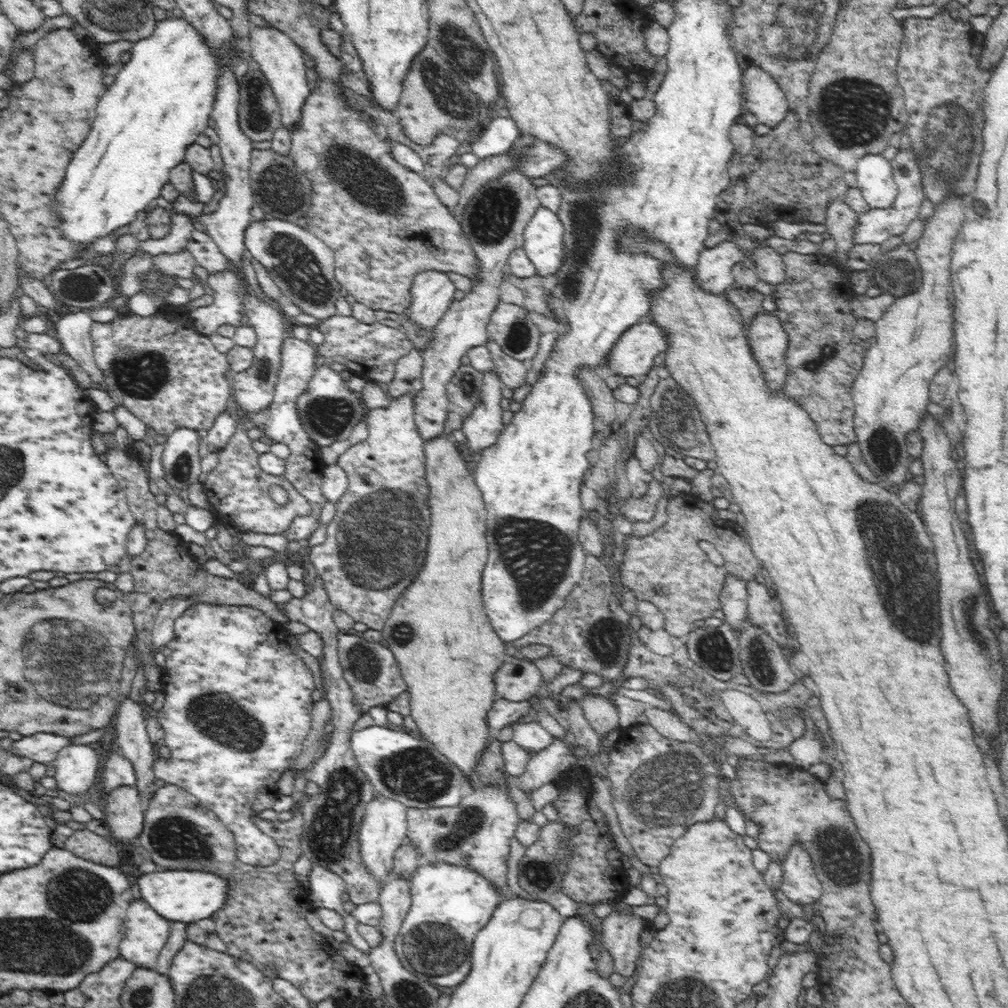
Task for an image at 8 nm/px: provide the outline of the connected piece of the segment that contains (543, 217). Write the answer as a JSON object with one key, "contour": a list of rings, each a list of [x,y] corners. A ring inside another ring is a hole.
{"contour":[[[543,206],[528,221],[522,248],[535,266],[536,276],[553,274],[560,268],[564,259],[564,231],[558,215]]]}

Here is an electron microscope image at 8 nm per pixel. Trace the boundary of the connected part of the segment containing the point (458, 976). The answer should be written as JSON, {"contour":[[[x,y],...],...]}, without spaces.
{"contour":[[[446,861],[421,862],[409,881],[411,906],[395,940],[396,954],[404,968],[418,974],[420,978],[426,978],[434,987],[456,989],[471,970],[470,954],[477,932],[488,924],[494,910],[505,898],[484,875],[464,865]]]}

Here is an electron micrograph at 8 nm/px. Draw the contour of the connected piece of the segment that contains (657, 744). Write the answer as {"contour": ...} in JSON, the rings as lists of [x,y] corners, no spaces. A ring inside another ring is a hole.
{"contour":[[[648,723],[619,730],[619,734],[614,749],[609,753],[608,763],[613,808],[617,812],[620,828],[632,845],[635,856],[648,866],[659,866],[658,862],[667,858],[672,843],[680,838],[690,825],[709,821],[715,817],[714,808],[722,802],[718,792],[720,776],[708,758],[708,752],[696,742],[673,741],[660,735]]]}

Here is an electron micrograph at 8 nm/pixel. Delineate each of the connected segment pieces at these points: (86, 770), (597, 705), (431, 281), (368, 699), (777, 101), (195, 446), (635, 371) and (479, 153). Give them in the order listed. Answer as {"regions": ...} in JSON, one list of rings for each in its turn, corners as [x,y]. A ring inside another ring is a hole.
{"regions":[[[[70,743],[61,748],[54,762],[56,772],[53,777],[61,795],[71,799],[90,792],[98,774],[98,762],[98,754],[90,745]]],[[[586,694],[582,696],[580,705],[583,708],[586,720],[600,739],[612,731],[619,730],[619,712],[612,701],[600,695]]],[[[421,270],[413,276],[411,301],[404,310],[404,317],[423,330],[433,331],[454,302],[456,289],[446,272]]],[[[339,633],[337,651],[344,679],[350,685],[356,703],[360,705],[360,714],[367,713],[372,706],[385,706],[388,701],[407,690],[406,683],[401,679],[396,657],[384,644],[356,635]]],[[[755,63],[743,72],[741,96],[744,109],[750,111],[758,122],[771,128],[788,114],[788,101],[783,90],[771,74]]],[[[182,427],[167,436],[162,454],[165,480],[172,489],[185,494],[192,484],[199,483],[202,473],[201,458],[198,454],[200,439],[197,430]]],[[[650,320],[630,327],[612,346],[608,354],[608,362],[604,374],[618,373],[620,375],[639,378],[649,374],[654,367],[654,358],[664,356],[668,350],[668,335],[664,329]]],[[[494,118],[481,130],[481,136],[471,144],[472,154],[479,159],[498,156],[507,152],[521,136],[516,121],[509,118]]]]}

